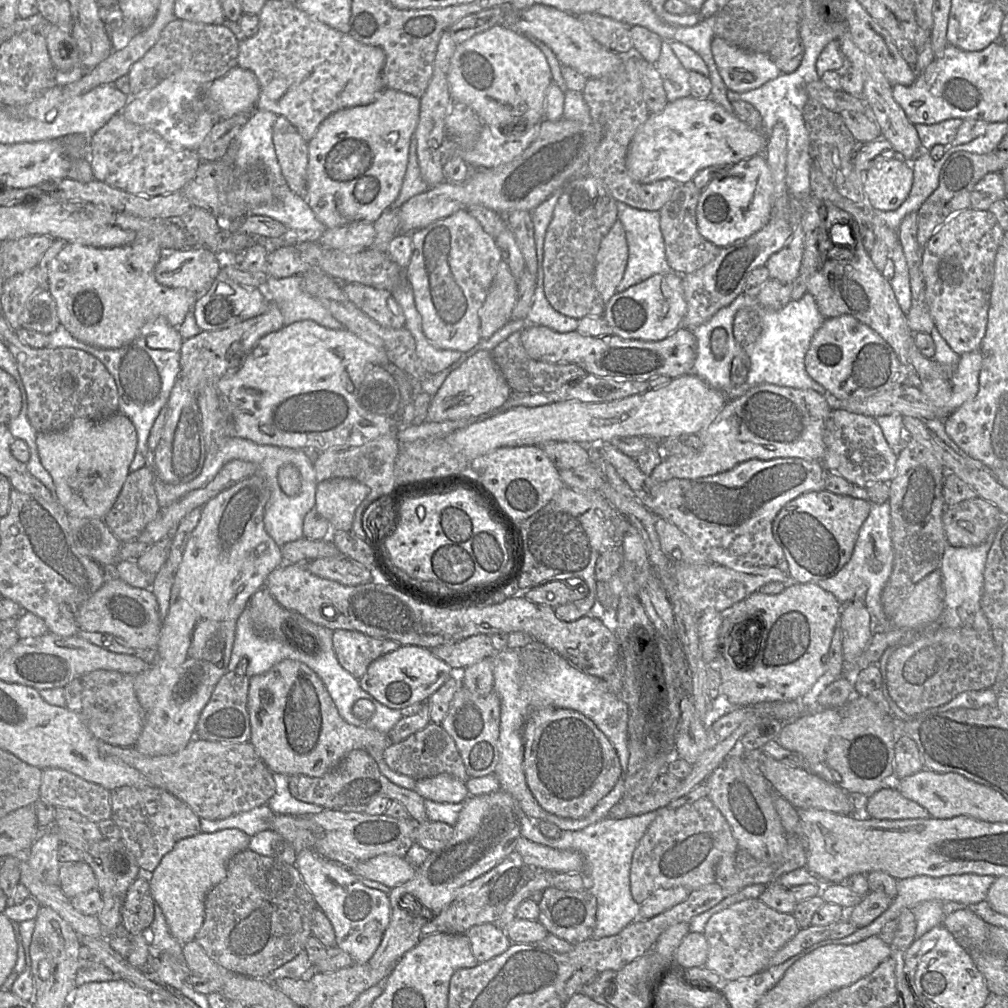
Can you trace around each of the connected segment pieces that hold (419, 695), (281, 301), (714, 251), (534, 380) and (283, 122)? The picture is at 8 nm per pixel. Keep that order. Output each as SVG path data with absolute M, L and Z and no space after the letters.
M400 645L400 647L397 650L389 652L387 654L384 654L384 655L378 657L377 659L375 659L374 661L372 661L368 665L365 674L361 678L359 678L358 680L359 680L360 687L364 691L369 693L372 697L374 697L379 703L381 703L384 706L387 706L389 708L400 710L400 709L407 707L409 705L412 705L416 702L425 702L432 693L434 693L444 682L446 682L449 679L450 670L451 670L451 668L444 661L442 661L441 659L436 657L432 653L432 650L430 650L430 649L420 647L420 646Z
M302 275L287 278L267 276L263 284L263 291L270 303L276 304L282 313L284 326L312 320L329 329L343 329L344 326L320 301L301 289L301 280Z
M692 181L679 183L660 212L660 229L663 235L666 258L670 267L680 275L692 273L713 261L721 248L706 240L698 231L696 209L702 190Z
M521 331L512 333L507 339L499 343L491 351L491 355L513 392L550 393L565 383L582 379L587 374L577 364L553 364L532 359L521 343Z
M277 115L273 125L273 143L289 188L304 197L307 188L308 142L284 115Z

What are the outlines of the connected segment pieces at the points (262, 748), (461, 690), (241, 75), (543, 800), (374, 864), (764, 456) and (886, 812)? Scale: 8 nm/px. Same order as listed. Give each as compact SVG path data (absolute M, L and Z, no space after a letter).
M282 660L268 671L250 677L247 709L251 727L249 742L254 746L264 764L274 773L287 776L303 774L321 777L336 767L352 750L378 749L384 751L390 743L385 734L346 722L339 715L319 676L306 664L296 660Z
M462 685L457 688L440 725L454 740L469 777L482 777L494 772L498 763L499 724L500 699L494 690L479 696Z
M236 66L213 80L206 87L204 97L210 108L223 119L256 108L260 90L256 75Z
M536 707L529 712L524 721L522 738L526 783L539 805L557 816L572 819L585 817L612 789L621 774L619 758L610 741L591 719L578 711Z
M385 854L359 862L348 868L359 877L380 882L391 889L410 880L416 872L416 867L404 857Z
M770 383L759 384L743 396L726 403L715 417L696 433L703 444L699 452L690 455L665 456L653 469L650 477L655 482L665 482L673 478L697 479L730 470L750 459L771 460L798 457L820 462L826 453L824 424L831 411L825 397L812 389L799 389Z
M885 785L868 797L865 815L874 819L892 820L929 817L925 808L905 798L893 785Z

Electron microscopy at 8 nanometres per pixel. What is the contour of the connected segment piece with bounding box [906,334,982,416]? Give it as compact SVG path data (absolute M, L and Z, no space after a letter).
M913 334L909 358L910 364L906 365L912 365L919 375L919 389L934 406L947 412L948 416L977 395L979 374L982 366L982 353L980 350L962 354L956 365L945 365L937 362L933 358L923 356L915 345Z

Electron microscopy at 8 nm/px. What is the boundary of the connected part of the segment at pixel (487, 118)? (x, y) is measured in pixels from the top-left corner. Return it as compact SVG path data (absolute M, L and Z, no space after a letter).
M499 24L457 44L448 70L452 101L471 107L489 127L533 126L545 118L546 90L553 82L545 54L528 36Z

